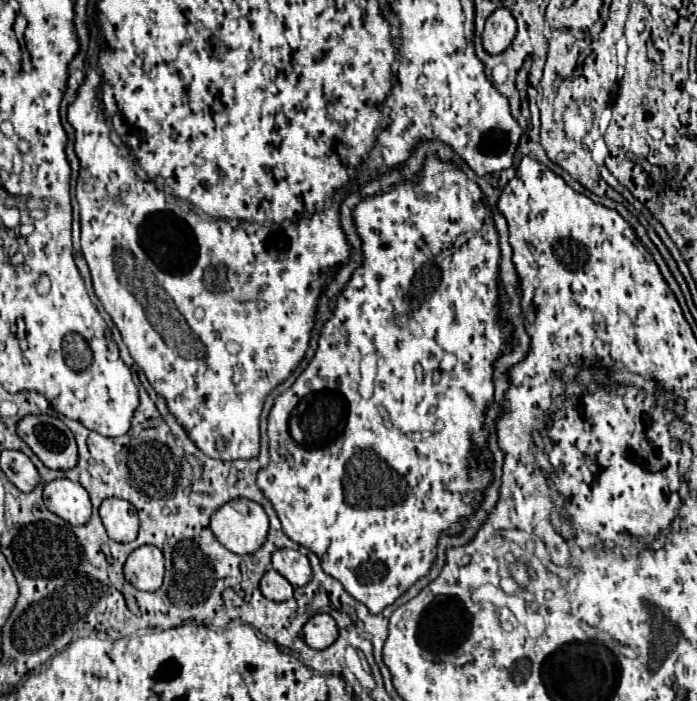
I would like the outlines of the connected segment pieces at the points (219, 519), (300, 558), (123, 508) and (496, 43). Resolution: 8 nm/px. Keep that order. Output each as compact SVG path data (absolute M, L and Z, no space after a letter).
M232 499L214 511L210 517L214 537L232 553L254 553L266 539L268 515L248 499Z
M276 549L272 553L274 569L284 575L292 585L306 585L312 577L308 557L296 549Z
M104 499L100 505L100 517L108 537L118 543L128 543L138 535L138 511L124 499Z
M498 7L488 19L482 33L484 49L492 55L502 53L510 47L512 39L516 37L516 21L506 7Z

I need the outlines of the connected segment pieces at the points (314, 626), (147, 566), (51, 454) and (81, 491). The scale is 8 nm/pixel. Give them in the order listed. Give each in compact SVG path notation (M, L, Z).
M316 613L304 623L300 637L312 649L326 649L338 637L336 621L328 613Z
M154 545L134 549L124 563L124 577L140 591L156 591L164 577L164 557Z
M26 415L16 423L18 437L50 469L72 469L78 449L72 431L54 415Z
M66 477L46 483L44 503L52 513L62 517L70 525L84 525L86 521L90 521L92 505L86 489Z

